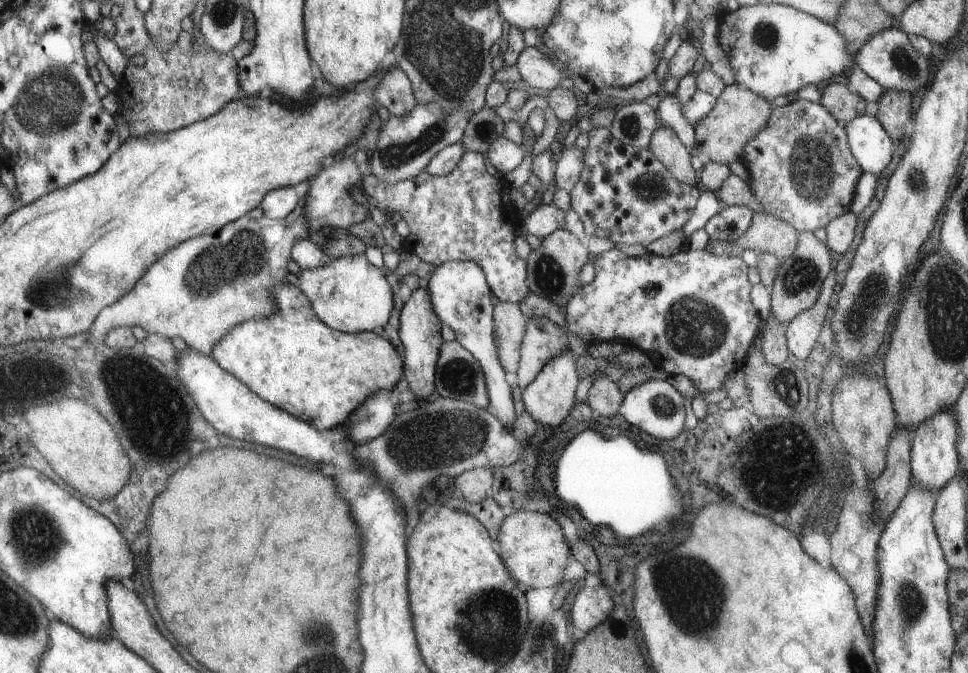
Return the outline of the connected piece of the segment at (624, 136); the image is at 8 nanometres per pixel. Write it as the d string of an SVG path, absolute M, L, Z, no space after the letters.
M634 101L614 112L613 122L608 129L621 144L648 148L657 131L655 114L645 102Z

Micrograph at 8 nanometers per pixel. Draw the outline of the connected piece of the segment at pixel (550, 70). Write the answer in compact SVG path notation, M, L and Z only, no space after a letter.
M525 47L514 64L522 80L531 88L552 91L560 79L567 75L556 63L552 63L536 47Z

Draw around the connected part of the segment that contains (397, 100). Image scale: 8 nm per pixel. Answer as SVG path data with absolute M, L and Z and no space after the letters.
M397 64L385 70L384 79L374 89L374 94L377 96L377 104L386 108L389 114L401 118L407 118L407 114L417 104L411 83Z

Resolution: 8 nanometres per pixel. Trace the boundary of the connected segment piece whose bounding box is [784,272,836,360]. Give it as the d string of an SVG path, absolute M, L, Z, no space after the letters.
M829 272L826 285L821 288L820 298L816 299L813 306L809 307L807 311L800 312L795 319L791 319L786 323L784 332L785 342L788 351L791 352L795 358L799 360L807 358L811 346L815 344L815 338L817 338L817 334L819 334L823 316L825 316L825 312L827 312L827 303L829 302L829 296L831 296L833 292L835 283L833 272Z

